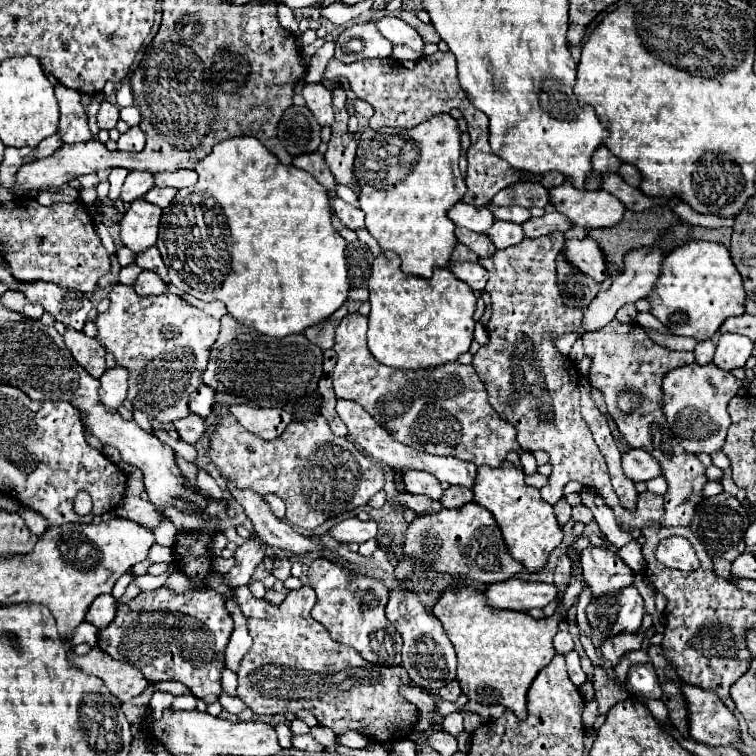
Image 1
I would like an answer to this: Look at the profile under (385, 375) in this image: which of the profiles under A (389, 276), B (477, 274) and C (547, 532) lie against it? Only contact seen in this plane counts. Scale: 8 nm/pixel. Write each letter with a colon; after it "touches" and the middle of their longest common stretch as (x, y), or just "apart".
A: touches (397, 367)
B: apart
C: touches (489, 465)

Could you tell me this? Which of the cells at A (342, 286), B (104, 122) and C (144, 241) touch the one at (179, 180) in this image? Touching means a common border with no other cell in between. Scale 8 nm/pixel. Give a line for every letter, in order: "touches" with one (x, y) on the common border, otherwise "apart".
A: touches (193, 184)
B: apart
C: apart

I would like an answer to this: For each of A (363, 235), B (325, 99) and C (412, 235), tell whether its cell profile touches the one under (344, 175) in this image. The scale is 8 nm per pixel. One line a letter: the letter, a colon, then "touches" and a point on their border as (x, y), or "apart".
A: apart
B: touches (332, 107)
C: touches (353, 163)

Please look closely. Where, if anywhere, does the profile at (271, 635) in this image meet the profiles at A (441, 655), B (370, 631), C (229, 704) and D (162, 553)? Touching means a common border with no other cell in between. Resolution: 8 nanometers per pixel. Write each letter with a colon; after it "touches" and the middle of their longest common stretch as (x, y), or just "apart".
A: touches (407, 673)
B: touches (337, 641)
C: touches (241, 700)
D: apart

